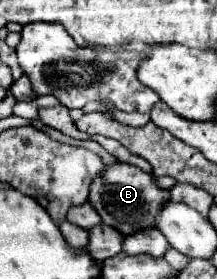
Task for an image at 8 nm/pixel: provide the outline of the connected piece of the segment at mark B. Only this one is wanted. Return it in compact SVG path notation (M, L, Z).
M117 162L105 170L101 178L97 178L91 184L89 202L99 212L103 222L115 230L119 230L123 236L135 234L145 228L155 228L155 218L163 206L163 202L169 202L167 190L159 188L155 178L147 172L143 172L137 166Z

